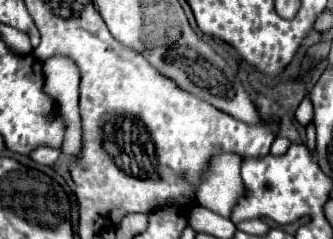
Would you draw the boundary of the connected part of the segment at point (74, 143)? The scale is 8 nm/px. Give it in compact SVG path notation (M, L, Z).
M53 55L43 61L45 91L57 104L65 121L65 141L61 151L75 157L81 147L81 116L79 110L79 69L71 57Z

